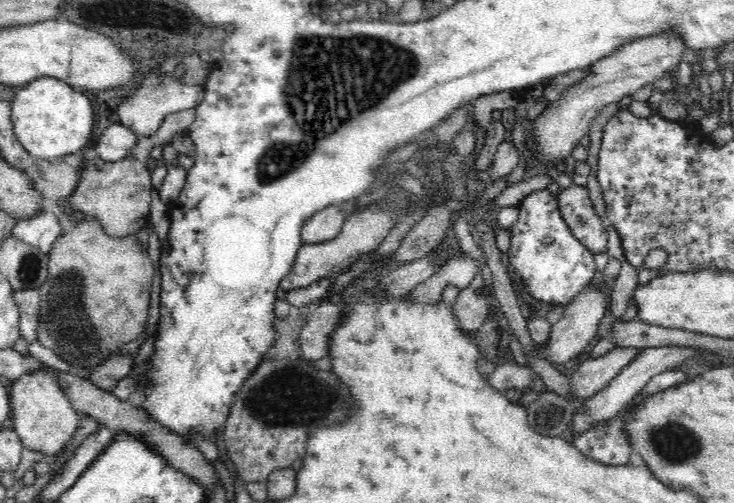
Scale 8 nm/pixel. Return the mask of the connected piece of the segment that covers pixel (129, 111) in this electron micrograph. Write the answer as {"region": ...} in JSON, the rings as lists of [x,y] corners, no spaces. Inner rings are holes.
{"region":[[[160,66],[153,73],[146,75],[144,80],[140,80],[140,84],[134,86],[132,94],[123,98],[115,113],[119,116],[120,124],[142,136],[152,136],[168,114],[195,109],[206,94],[203,85],[182,84],[175,77],[160,76],[159,70]]]}

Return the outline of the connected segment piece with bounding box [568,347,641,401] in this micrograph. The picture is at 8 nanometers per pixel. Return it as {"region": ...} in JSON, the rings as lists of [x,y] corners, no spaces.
{"region":[[[614,347],[601,358],[590,359],[584,356],[578,359],[578,368],[568,377],[571,398],[586,401],[600,390],[605,390],[614,381],[614,377],[641,354],[640,350],[636,347]]]}

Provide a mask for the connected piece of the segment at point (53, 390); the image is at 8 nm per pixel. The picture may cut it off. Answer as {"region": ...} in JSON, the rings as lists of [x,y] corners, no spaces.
{"region":[[[47,366],[34,370],[30,374],[24,374],[14,381],[9,394],[13,431],[18,434],[22,445],[34,451],[40,451],[45,456],[60,453],[78,429],[80,413],[72,408],[70,400],[62,391],[57,374]]]}

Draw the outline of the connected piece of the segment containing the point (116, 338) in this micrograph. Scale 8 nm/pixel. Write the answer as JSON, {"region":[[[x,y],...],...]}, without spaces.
{"region":[[[96,217],[85,218],[64,232],[49,252],[48,278],[39,288],[38,341],[77,371],[98,368],[114,350],[136,340],[144,332],[152,294],[152,274],[152,259],[136,235],[110,236]]]}

